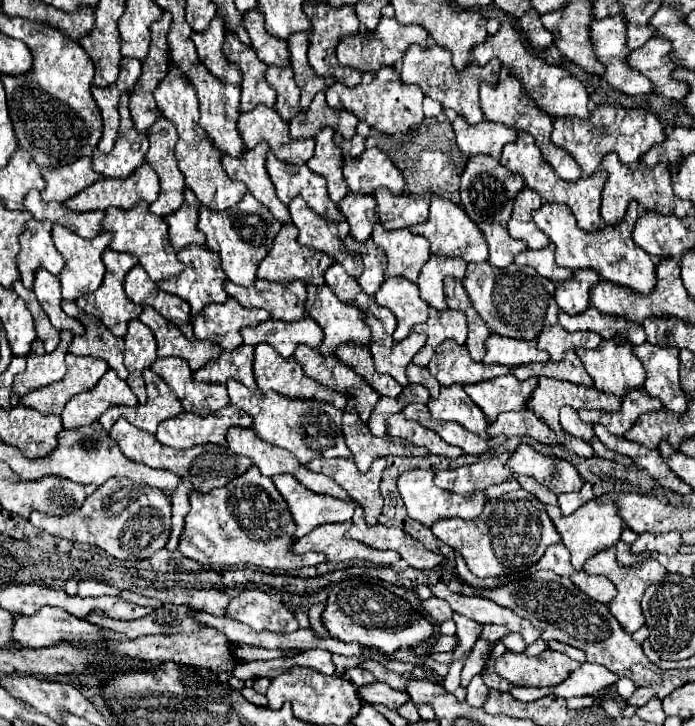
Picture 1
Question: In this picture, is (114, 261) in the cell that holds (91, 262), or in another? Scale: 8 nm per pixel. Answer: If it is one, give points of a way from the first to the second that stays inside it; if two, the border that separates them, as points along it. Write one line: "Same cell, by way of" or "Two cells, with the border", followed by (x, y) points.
Two cells, with the border (76, 301), (80, 299), (80, 296), (96, 291), (100, 287), (105, 274), (102, 254), (109, 249)

